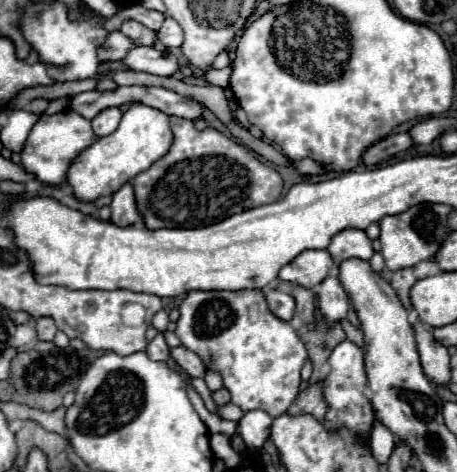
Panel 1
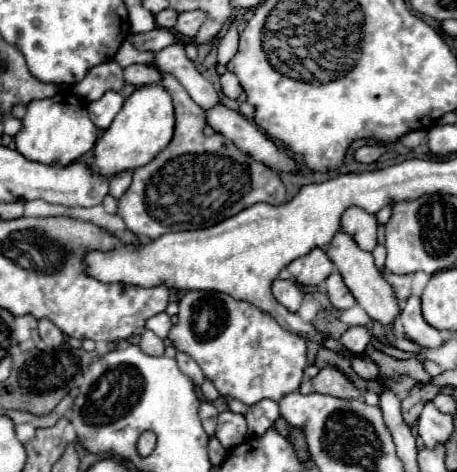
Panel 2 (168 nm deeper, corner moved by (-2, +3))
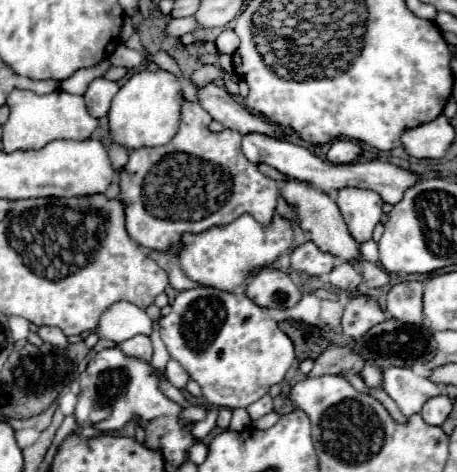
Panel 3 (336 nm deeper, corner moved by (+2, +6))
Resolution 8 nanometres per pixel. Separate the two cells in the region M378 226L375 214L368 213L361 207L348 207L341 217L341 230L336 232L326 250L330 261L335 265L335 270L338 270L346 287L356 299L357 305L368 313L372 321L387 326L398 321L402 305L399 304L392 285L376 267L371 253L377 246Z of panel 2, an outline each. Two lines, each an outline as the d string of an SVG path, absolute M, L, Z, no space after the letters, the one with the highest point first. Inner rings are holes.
M348 207L341 217L341 230L352 236L363 251L371 252L377 246L378 226L375 214L368 213L361 207Z
M342 230L336 232L326 250L330 261L335 265L335 270L338 270L346 287L356 299L357 305L368 313L372 321L386 326L398 321L402 305L399 304L392 285L384 279L383 272L376 267L371 252L360 249L356 240Z

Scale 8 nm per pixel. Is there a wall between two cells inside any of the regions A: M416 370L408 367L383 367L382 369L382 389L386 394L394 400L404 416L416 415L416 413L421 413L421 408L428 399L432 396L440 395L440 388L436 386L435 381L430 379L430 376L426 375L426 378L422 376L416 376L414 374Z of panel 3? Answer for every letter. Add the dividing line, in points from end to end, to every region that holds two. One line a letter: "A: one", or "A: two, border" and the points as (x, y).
A: one

